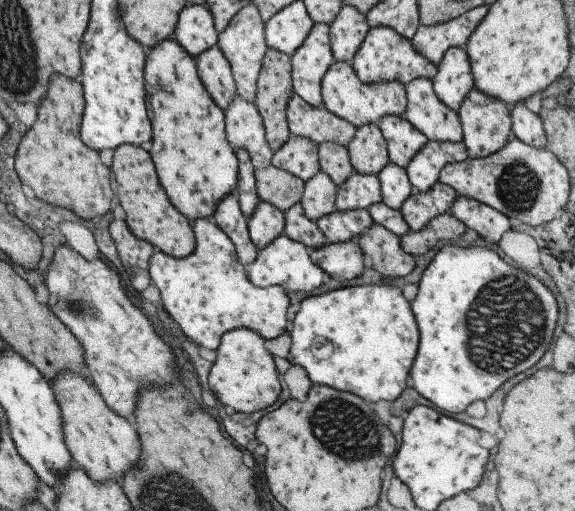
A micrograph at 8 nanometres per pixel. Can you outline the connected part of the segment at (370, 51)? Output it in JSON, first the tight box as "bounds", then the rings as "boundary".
{"bounds":[352,26,438,85],"boundary":[[[389,26],[372,27],[364,42],[354,55],[352,64],[358,78],[366,84],[388,81],[400,81],[405,85],[419,78],[433,79],[438,67],[420,54],[410,39],[402,37],[397,30]]]}

